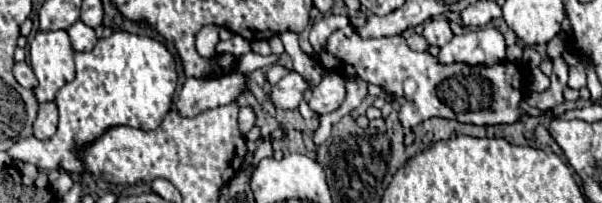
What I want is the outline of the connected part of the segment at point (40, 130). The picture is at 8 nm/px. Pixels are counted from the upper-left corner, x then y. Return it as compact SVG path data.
M48 103L48 105L40 105L38 109L38 117L34 121L34 137L40 141L50 139L58 129L58 109L56 103Z

